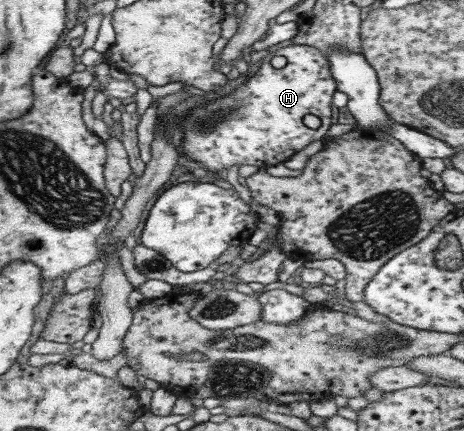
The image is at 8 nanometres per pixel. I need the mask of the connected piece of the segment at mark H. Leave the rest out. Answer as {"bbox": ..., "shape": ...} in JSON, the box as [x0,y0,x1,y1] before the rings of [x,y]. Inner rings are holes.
{"bbox":[173,44,336,171],"shape":[[[292,44],[265,52],[256,72],[233,93],[207,104],[193,105],[184,117],[173,122],[181,126],[181,152],[211,171],[227,170],[230,165],[265,168],[282,163],[325,135],[331,125],[329,104],[335,91],[336,83],[329,72],[327,56],[321,50]],[[273,55],[285,57],[285,65],[279,69],[272,67],[269,60]],[[307,113],[319,118],[319,127],[310,129],[302,123]]]}

